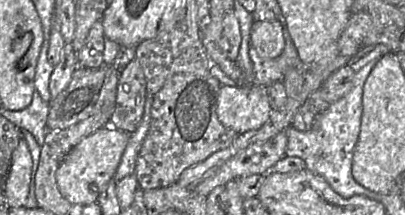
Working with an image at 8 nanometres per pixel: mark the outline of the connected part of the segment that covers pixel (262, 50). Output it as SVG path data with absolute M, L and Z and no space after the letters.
M274 20L255 21L250 32L251 47L260 58L278 57L285 47L281 24Z

